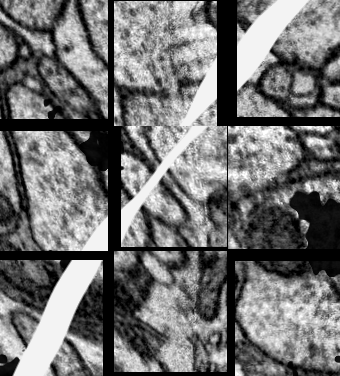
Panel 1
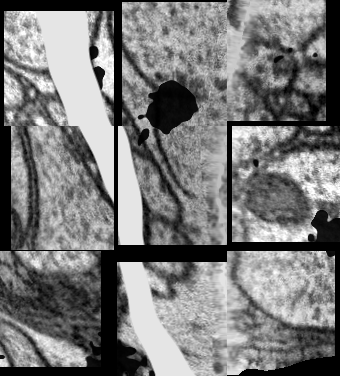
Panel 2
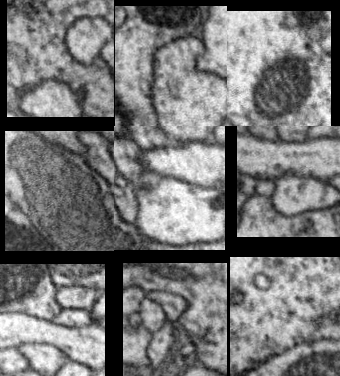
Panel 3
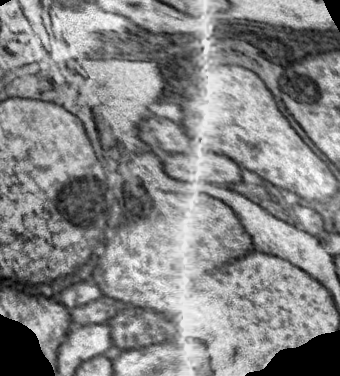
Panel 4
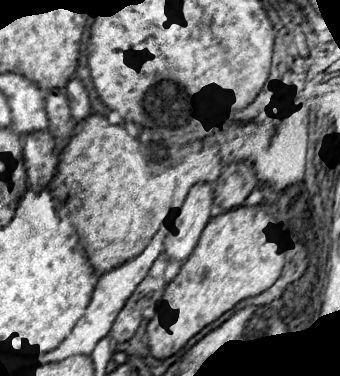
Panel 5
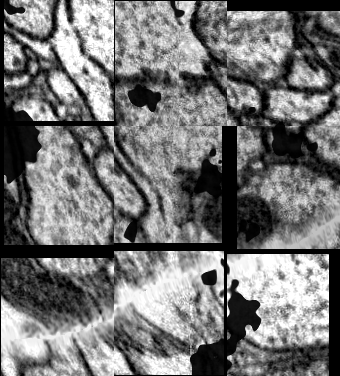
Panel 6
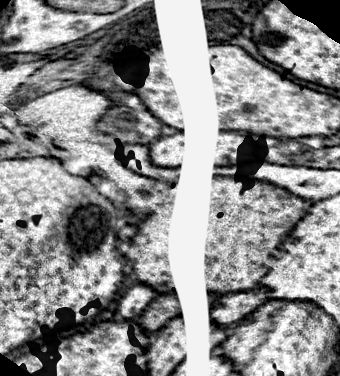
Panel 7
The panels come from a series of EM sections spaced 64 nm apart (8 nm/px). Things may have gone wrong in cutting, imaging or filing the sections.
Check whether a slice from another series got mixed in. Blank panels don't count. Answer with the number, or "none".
3

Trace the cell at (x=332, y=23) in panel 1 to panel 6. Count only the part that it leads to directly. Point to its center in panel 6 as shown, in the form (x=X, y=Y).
(x=249, y=36)

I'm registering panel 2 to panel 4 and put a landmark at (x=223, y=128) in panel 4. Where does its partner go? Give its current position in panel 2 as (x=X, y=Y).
(x=93, y=222)

